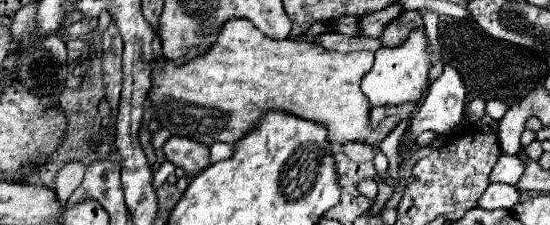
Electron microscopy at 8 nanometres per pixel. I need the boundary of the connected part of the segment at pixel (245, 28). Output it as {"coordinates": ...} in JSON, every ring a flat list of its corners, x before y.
{"coordinates":[[231,19,221,25,217,41,201,55,197,55,193,61,185,61,177,65,171,59,153,59,153,81,151,89,147,93,147,99,151,101,155,109,155,117,159,119,159,125,167,129,171,135,187,137,193,141,199,141,207,147,211,147,217,141,223,143,235,143,239,141,249,129,255,127,259,121,259,115,269,109,281,109,287,113,293,113,303,119,317,121,329,129,329,141,333,145,341,145,345,141,365,141,369,145,379,145,379,141,389,135,397,119,387,117,379,127,369,127,369,111,371,105,367,103,367,97,361,93,361,77,371,69,373,65,373,53,371,51,357,51,357,53,337,53,323,49,319,45,311,45,307,41,295,41,295,39,271,39,263,35,255,25,247,19]]}

